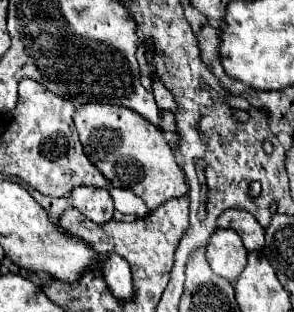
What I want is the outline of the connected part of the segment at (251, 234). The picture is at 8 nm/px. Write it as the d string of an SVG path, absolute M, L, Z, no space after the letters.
M229 209L229 211L225 211L225 213L219 217L217 225L219 225L219 227L229 227L229 229L237 231L247 251L259 251L259 249L263 249L263 245L265 245L263 227L261 227L259 221L257 221L251 213L247 213L247 211Z

